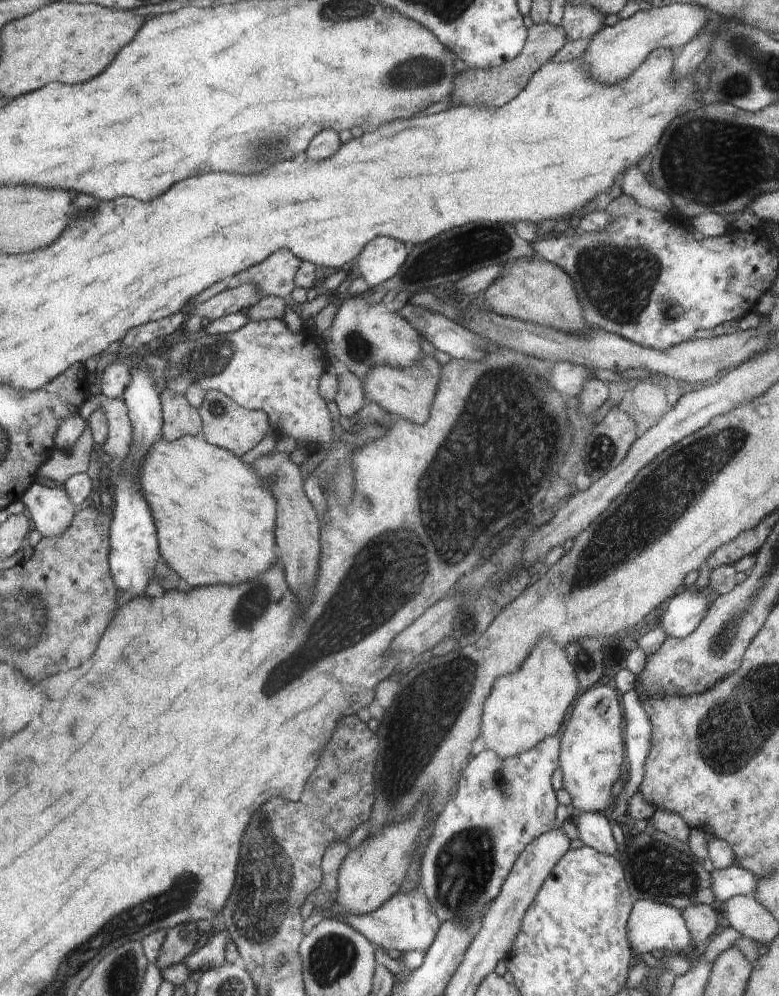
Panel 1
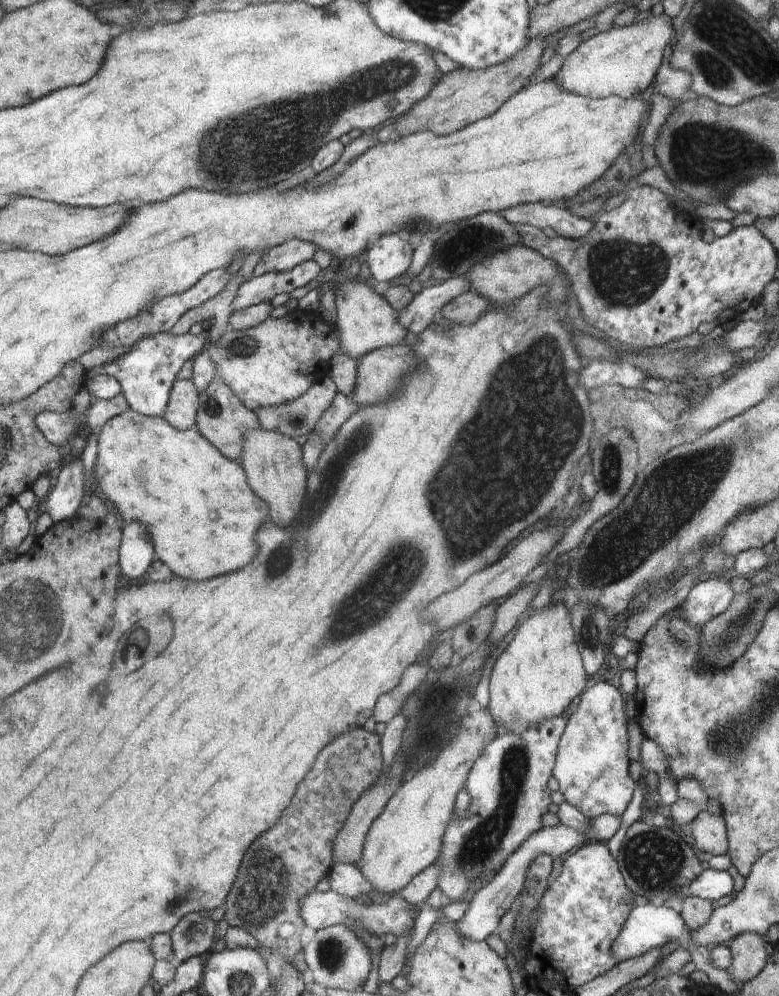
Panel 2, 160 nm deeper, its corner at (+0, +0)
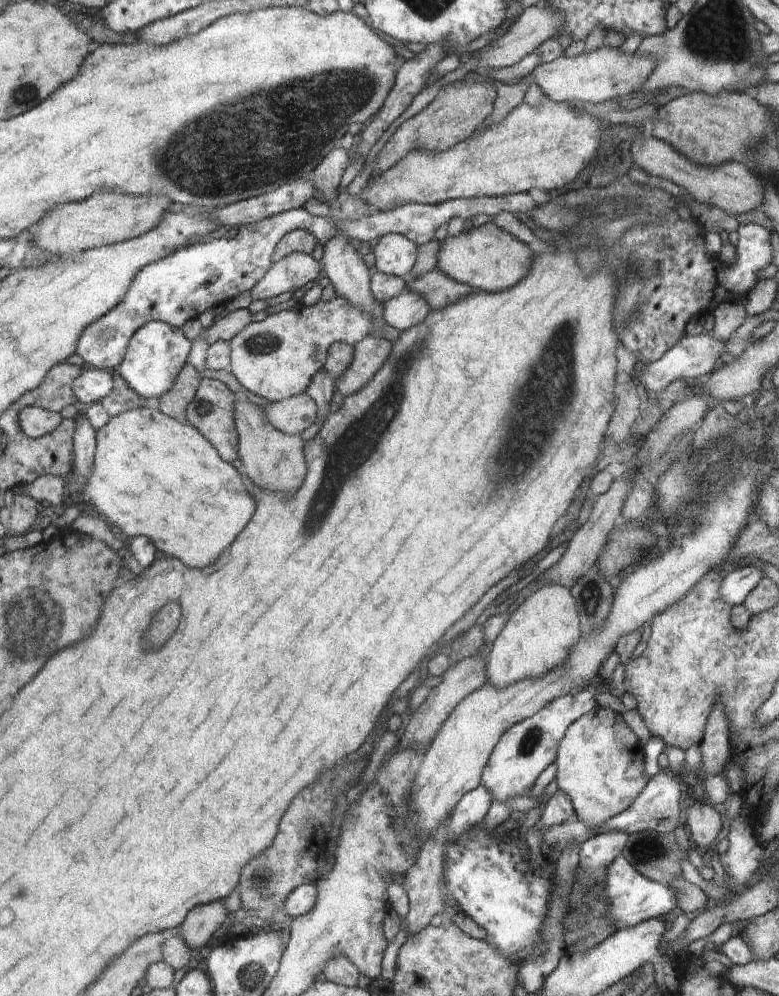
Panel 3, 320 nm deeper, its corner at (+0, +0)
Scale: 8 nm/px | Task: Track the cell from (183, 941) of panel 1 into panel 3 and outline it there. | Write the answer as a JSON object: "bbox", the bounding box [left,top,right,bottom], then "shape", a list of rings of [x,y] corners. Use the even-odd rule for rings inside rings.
{"bbox":[182,899,228,948],"shape":[[[225,899],[220,901],[209,902],[208,905],[198,905],[194,908],[185,920],[182,921],[182,937],[185,939],[185,943],[191,948],[203,948],[204,946],[211,944],[215,937],[224,931],[226,928],[228,912],[224,907]]]}

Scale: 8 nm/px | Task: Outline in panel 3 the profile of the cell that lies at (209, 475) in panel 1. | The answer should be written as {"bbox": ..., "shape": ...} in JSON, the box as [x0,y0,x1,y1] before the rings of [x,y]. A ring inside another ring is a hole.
{"bbox":[83,407,256,568],"shape":[[[140,407],[111,416],[108,423],[95,432],[95,439],[96,448],[93,465],[88,478],[85,480],[85,483],[83,483],[83,507],[90,513],[101,517],[106,522],[118,526],[118,528],[121,528],[121,532],[128,537],[130,536],[130,538],[148,537],[158,550],[162,550],[164,554],[174,556],[174,558],[186,562],[188,566],[204,568],[204,566],[208,566],[208,564],[216,562],[216,558],[234,542],[234,538],[246,528],[248,520],[250,520],[252,514],[254,514],[254,508],[256,508],[256,506],[254,506],[254,500],[252,500],[250,492],[246,490],[246,486],[242,483],[242,478],[238,476],[238,472],[236,472],[228,462],[224,462],[224,460],[220,458],[221,455],[218,454],[213,443],[211,443],[197,427],[193,427],[182,419],[164,414],[159,409]]]}

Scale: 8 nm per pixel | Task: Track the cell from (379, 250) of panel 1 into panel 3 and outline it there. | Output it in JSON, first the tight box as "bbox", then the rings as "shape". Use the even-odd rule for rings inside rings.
{"bbox":[373,233,416,276],"shape":[[[388,233],[373,243],[374,269],[384,274],[404,276],[416,264],[416,243],[398,233]]]}

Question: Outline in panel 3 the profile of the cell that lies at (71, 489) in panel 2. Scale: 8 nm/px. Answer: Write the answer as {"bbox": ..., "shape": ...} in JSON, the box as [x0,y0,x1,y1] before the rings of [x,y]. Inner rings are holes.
{"bbox":[74,413,96,483],"shape":[[[85,413],[84,415],[77,420],[77,434],[74,437],[74,476],[76,482],[82,483],[85,483],[90,474],[96,448],[95,430]]]}

